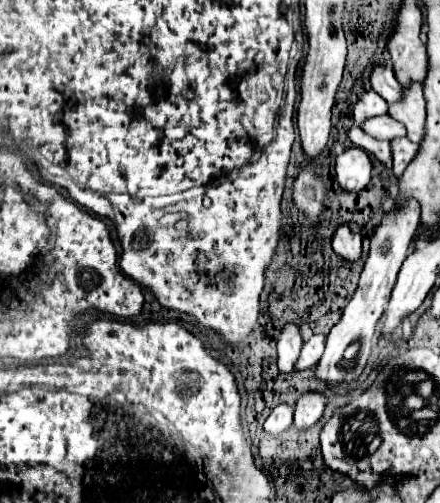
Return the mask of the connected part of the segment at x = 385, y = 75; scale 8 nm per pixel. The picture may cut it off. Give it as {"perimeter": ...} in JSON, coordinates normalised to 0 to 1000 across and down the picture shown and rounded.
{"perimeter":[[[889,125],[852,129],[852,133],[843,137],[839,161],[843,161],[848,181],[861,185],[880,205],[898,205],[898,201],[911,197],[911,169],[907,169],[907,161],[898,157],[898,145],[893,145]]]}

